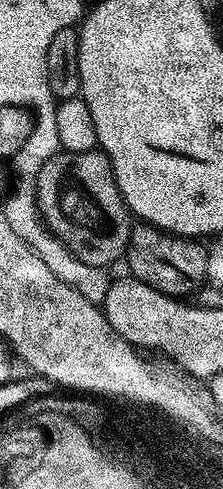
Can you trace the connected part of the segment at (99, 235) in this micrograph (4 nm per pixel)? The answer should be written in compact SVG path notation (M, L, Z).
M60 150L56 156L49 158L35 179L35 201L39 203L39 215L42 216L47 229L72 252L81 262L91 268L110 269L114 260L124 259L127 243L131 237L133 217L127 210L121 190L115 181L113 166L102 150L85 153L71 153Z

